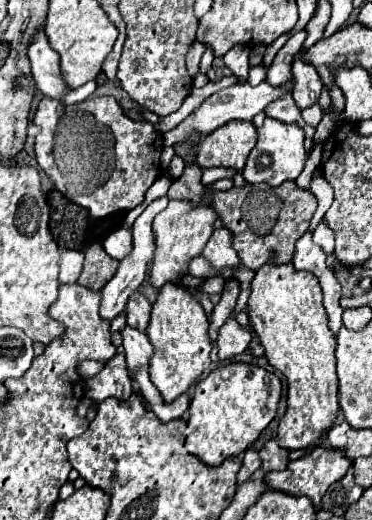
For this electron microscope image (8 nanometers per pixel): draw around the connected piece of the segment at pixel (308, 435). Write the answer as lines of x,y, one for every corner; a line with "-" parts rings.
266,263
256,271
250,287
252,293
248,299
248,317
252,329
260,337
268,363
280,373
284,373
288,381
288,411
284,413
278,425
278,445
282,445
288,451
320,447
324,445
326,433
332,429
340,413
340,403
338,403
338,375
334,355
336,337
328,327
328,317
322,305
322,289
318,285
318,279
310,271
296,271
292,263
290,265

